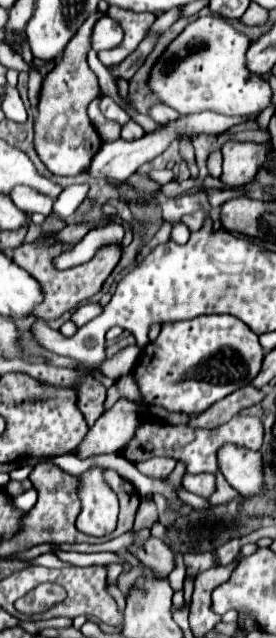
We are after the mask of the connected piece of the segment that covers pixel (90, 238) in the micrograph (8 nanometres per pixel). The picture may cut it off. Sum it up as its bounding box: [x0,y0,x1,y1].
[54,224,124,270]

